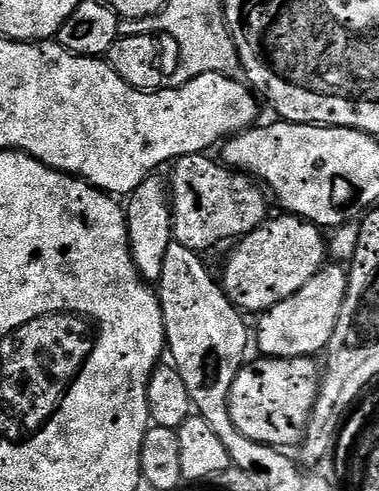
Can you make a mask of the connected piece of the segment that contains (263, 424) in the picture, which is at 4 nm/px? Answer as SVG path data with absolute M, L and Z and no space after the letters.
M260 357L258 361L244 365L229 392L229 408L237 432L263 446L291 448L287 446L302 443L319 396L321 370L315 367L316 359Z

